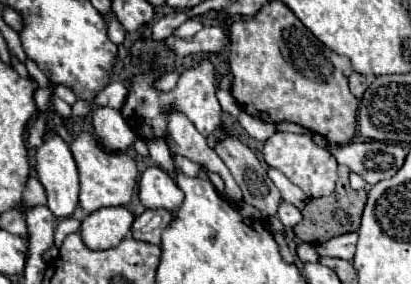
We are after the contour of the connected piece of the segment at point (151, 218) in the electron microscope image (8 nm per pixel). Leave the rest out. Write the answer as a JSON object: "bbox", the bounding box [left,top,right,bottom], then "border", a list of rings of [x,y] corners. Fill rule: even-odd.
{"bbox":[131,210,175,244],"border":[[[145,210],[141,216],[135,218],[131,226],[131,234],[137,240],[149,242],[149,244],[161,244],[161,232],[175,220],[175,212],[171,210]]]}

